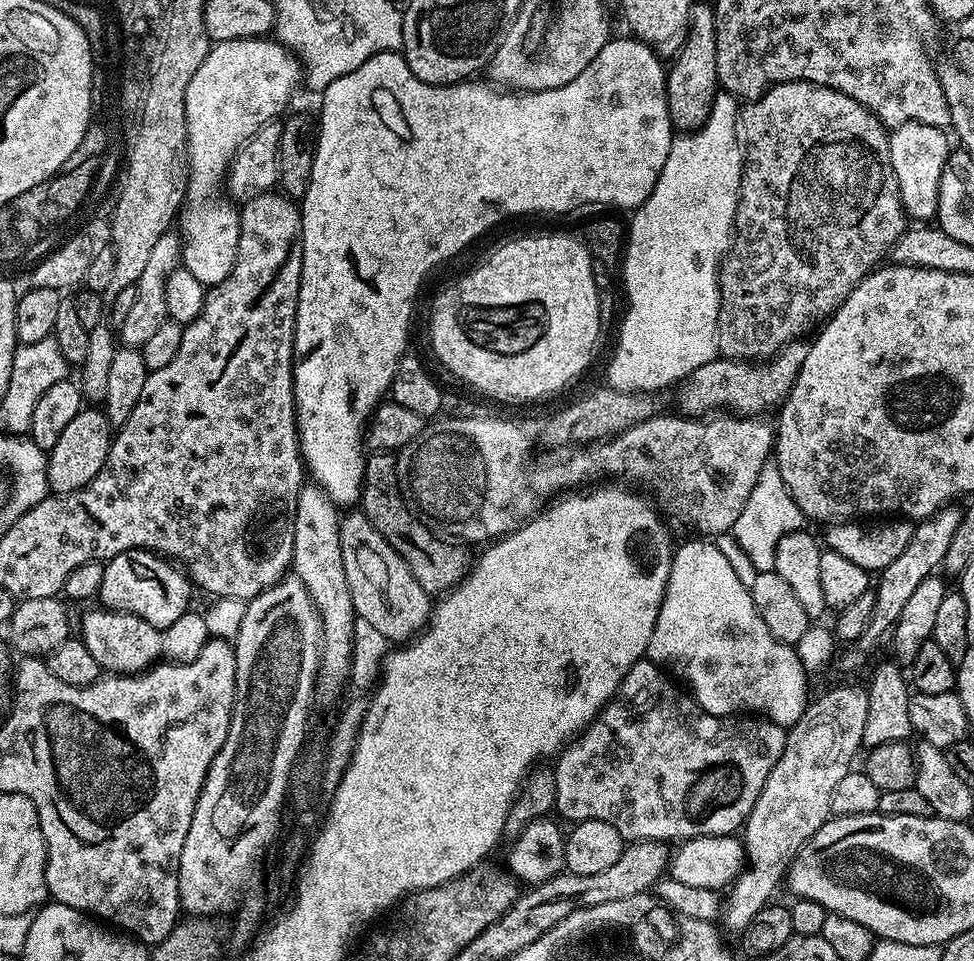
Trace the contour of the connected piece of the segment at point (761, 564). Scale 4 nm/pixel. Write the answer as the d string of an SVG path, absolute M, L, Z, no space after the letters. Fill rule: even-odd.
M770 462L758 476L753 493L750 494L749 501L746 502L746 507L738 516L730 534L756 572L770 572L774 570L774 555L777 554L778 542L788 533L801 531L805 522L804 513L786 490L781 471L774 462Z

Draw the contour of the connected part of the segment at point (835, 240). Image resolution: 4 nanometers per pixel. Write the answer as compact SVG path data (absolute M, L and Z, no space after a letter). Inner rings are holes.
M805 80L773 84L763 96L745 103L739 109L738 131L744 150L744 173L740 179L740 201L736 207L732 247L729 248L728 255L720 261L720 313L716 347L723 359L759 362L772 359L778 350L782 350L782 346L807 337L807 332L811 333L821 323L822 318L831 316L840 307L840 303L851 294L852 289L883 261L880 259L883 256L885 259L891 253L902 233L906 231L906 213L898 190L898 178L894 178L894 166L890 166L889 129L881 124L873 112L854 102L854 98L846 94Z

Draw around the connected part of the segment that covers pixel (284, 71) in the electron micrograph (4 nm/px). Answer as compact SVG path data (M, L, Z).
M253 38L250 40L217 40L215 43L211 45L208 49L208 53L206 54L206 58L202 62L202 66L198 66L198 70L194 70L194 78L190 78L190 86L186 86L186 102L184 105L186 106L186 134L188 135L188 190L186 193L186 203L183 205L182 208L182 215L179 217L178 220L178 232L179 235L182 237L182 266L186 270L190 270L190 274L194 274L194 278L198 278L198 282L202 282L206 286L211 286L213 284L217 284L218 282L222 282L222 278L226 278L226 274L230 274L230 270L234 268L234 258L238 254L238 238L240 237L240 214L237 208L237 205L233 203L231 199L223 200L222 197L219 196L220 188L222 192L222 185L225 183L227 174L228 174L228 165L231 164L233 158L236 156L236 151L240 149L245 142L247 142L256 131L259 130L262 126L266 126L267 124L273 123L277 118L283 117L285 115L284 107L288 104L288 99L292 96L292 91L296 88L296 83L301 83L302 80L302 61L296 53L291 52L290 49L284 47L283 44L280 43L279 40L275 38Z

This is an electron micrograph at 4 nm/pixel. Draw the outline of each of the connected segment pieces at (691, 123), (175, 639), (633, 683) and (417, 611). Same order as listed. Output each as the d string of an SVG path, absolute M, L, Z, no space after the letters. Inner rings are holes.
M711 3L692 5L692 23L688 26L688 37L677 56L671 57L664 77L666 102L677 133L697 132L710 118L714 98L718 91L718 34L716 33L716 9Z
M95 607L81 618L78 636L83 640L86 650L90 650L90 654L94 654L94 662L98 662L100 669L108 674L146 672L153 664L161 663L163 660L177 664L189 664L194 662L194 658L198 658L198 654L202 654L202 646L206 646L210 639L204 617L196 610L182 614L182 618L178 618L178 622L174 622L169 628L155 628L150 626L150 622L129 612L114 612L111 608Z
M645 658L640 660L622 678L615 696L609 700L605 708L601 708L595 720L575 737L555 757L554 767L556 770L556 807L557 813L568 819L568 822L579 822L582 820L597 820L606 822L618 830L618 834L625 841L635 842L637 840L662 840L665 842L683 842L693 840L696 836L730 836L739 833L743 829L745 820L748 819L750 810L778 758L782 758L782 750L786 746L786 732L781 725L775 724L773 720L763 718L737 718L736 716L715 716L692 699L691 695L669 673L663 668Z
M352 511L356 512L341 519L340 538L353 610L357 617L370 622L389 642L407 642L428 627L434 607L433 597L418 586L418 578L410 574L410 566L406 566L398 550L378 534L374 522L370 522L363 511Z

